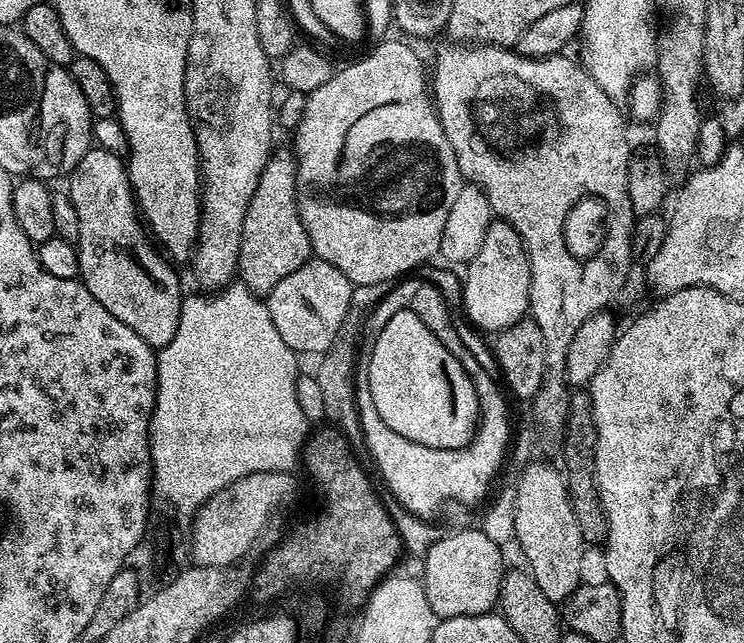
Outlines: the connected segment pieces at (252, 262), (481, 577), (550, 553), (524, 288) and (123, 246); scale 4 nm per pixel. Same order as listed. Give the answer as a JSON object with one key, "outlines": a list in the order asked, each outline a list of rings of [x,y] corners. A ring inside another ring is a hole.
{"outlines":[[[[277,147],[273,151],[268,165],[262,170],[262,178],[258,178],[258,186],[254,190],[254,198],[250,198],[250,206],[246,210],[246,222],[242,222],[242,242],[240,243],[239,283],[245,284],[254,295],[264,298],[269,292],[286,278],[286,274],[294,274],[298,266],[313,259],[310,238],[302,226],[302,218],[296,205],[296,162],[291,151]]],[[[476,526],[464,528],[461,532],[452,532],[449,536],[448,533],[441,535],[440,540],[434,542],[434,546],[430,546],[430,550],[422,557],[422,564],[424,564],[422,583],[426,598],[430,602],[430,610],[434,610],[434,614],[440,620],[449,620],[459,616],[489,615],[497,607],[502,578],[506,571],[504,556],[500,552],[503,552],[501,545],[486,538],[486,534]]],[[[537,462],[521,467],[518,474],[520,480],[515,481],[517,502],[514,510],[514,540],[515,543],[520,543],[520,552],[525,560],[523,563],[527,571],[532,573],[534,582],[538,582],[538,590],[542,590],[542,594],[546,594],[552,604],[560,606],[567,602],[581,585],[581,557],[586,547],[574,510],[571,508],[567,482],[559,467],[551,468],[548,464]]],[[[493,219],[464,276],[464,312],[484,332],[495,334],[525,319],[529,311],[530,262],[520,235],[506,221]]],[[[92,146],[71,171],[66,182],[66,195],[70,202],[74,202],[74,210],[78,210],[78,239],[75,246],[80,263],[79,279],[86,290],[90,290],[90,294],[94,294],[94,298],[98,298],[98,302],[102,302],[102,306],[106,306],[106,310],[118,318],[118,322],[126,322],[126,326],[130,326],[130,330],[134,330],[134,334],[138,334],[138,338],[145,340],[153,350],[165,348],[170,338],[174,338],[174,330],[178,330],[180,321],[180,280],[161,249],[154,246],[146,235],[125,161],[110,150]]]]}

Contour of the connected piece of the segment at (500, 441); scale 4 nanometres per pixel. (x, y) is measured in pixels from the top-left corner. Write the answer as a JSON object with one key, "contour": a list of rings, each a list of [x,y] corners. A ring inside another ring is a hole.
{"contour":[[[475,355],[472,360],[464,356],[462,366],[468,375],[467,380],[474,382],[474,390],[478,394],[480,421],[476,423],[472,441],[454,450],[431,448],[410,442],[410,438],[402,438],[402,434],[394,434],[394,430],[390,430],[386,422],[378,418],[378,410],[374,410],[374,398],[370,398],[367,375],[357,375],[356,405],[360,415],[360,429],[364,435],[364,448],[372,455],[372,460],[384,479],[383,487],[389,488],[394,498],[398,498],[398,502],[402,502],[406,510],[418,517],[435,517],[435,512],[443,506],[444,500],[453,500],[456,504],[478,503],[487,494],[504,456],[506,460],[506,453],[514,436],[514,428],[508,425],[508,404],[504,401],[506,392],[501,381],[495,375],[492,377],[482,364],[479,355]]]}

